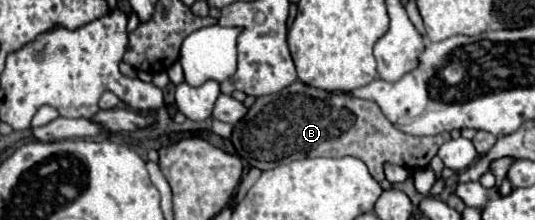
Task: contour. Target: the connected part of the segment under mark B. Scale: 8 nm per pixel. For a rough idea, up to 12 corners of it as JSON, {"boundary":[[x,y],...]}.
{"boundary":[[301,82],[261,96],[231,142],[255,168],[355,156],[425,168],[447,132],[397,130],[371,100]]}

